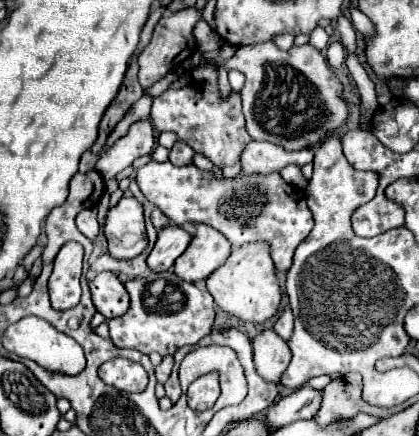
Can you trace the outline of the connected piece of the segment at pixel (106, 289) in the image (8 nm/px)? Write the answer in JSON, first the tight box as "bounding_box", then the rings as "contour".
{"bounding_box":[91,273,129,321],"contour":[[[99,273],[91,283],[91,295],[95,309],[109,321],[125,315],[129,309],[129,293],[115,273]]]}

